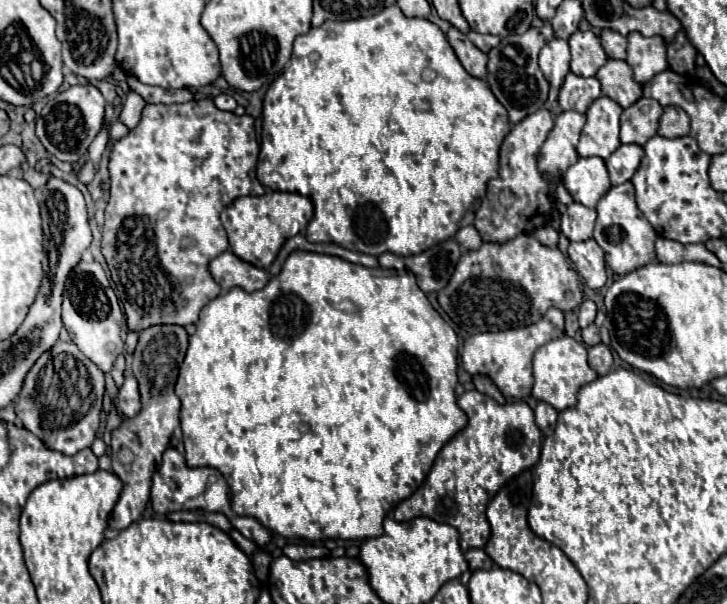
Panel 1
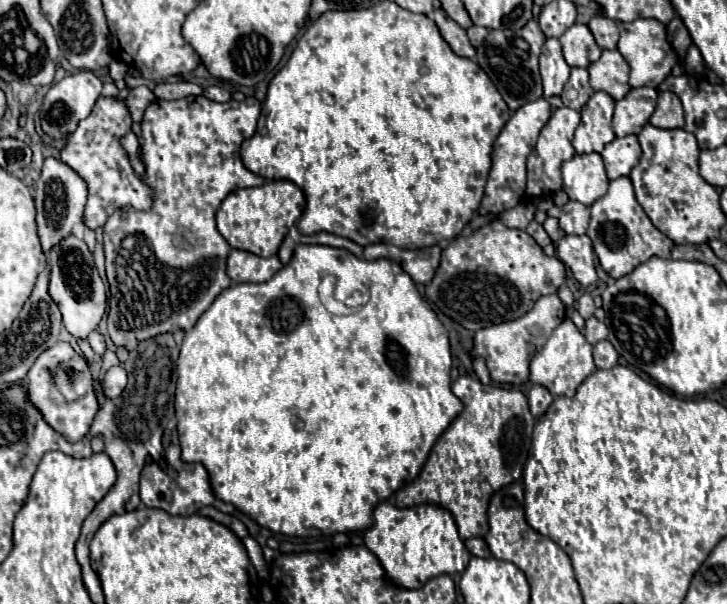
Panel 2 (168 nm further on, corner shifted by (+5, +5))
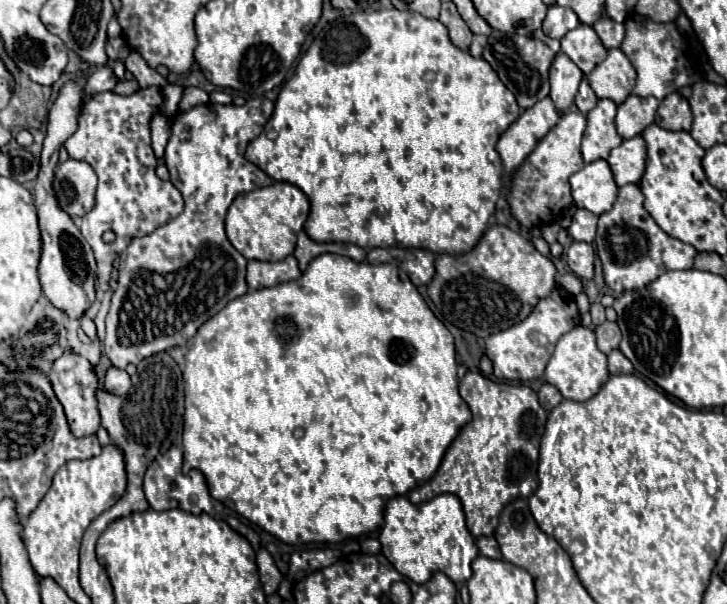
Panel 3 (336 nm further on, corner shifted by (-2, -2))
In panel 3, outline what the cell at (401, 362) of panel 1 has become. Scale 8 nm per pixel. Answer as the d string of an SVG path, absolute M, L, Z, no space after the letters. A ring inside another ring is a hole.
M321 254L319 258L315 258L311 262L311 266L307 268L307 272L297 280L297 284L301 288L287 288L287 284L279 284L279 286L271 286L271 288L261 288L261 290L249 290L245 296L239 296L235 300L231 300L223 310L219 310L215 316L211 316L201 330L197 330L193 344L185 356L187 364L185 364L185 372L183 372L183 380L185 380L185 424L183 424L183 472L189 472L191 468L197 468L203 472L209 492L215 500L223 502L225 506L229 506L231 510L239 512L241 516L245 516L247 520L251 520L253 524L261 526L263 530L267 530L269 534L277 536L279 540L283 540L285 544L293 544L293 546L303 546L303 544L327 544L327 542L341 542L343 538L355 538L355 536L363 536L363 534L373 534L381 528L383 524L383 510L389 498L393 496L401 496L411 492L415 486L421 486L423 482L427 482L439 468L445 450L449 448L449 444L455 440L455 436L459 434L459 430L471 420L471 410L467 406L467 402L459 396L457 390L457 362L455 362L455 340L453 334L445 328L445 324L441 320L435 318L435 314L429 310L429 306L425 304L425 300L421 298L421 294L417 292L417 288L411 284L411 280L406 273L399 270L399 266L395 266L393 262L387 264L367 264L367 262L355 262L351 258L343 258L339 254ZM351 296L357 296L357 304L351 302Z

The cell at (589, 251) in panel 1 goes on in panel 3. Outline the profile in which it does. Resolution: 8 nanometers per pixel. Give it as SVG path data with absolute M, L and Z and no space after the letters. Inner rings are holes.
M573 242L569 246L569 268L579 278L593 278L595 250L587 242Z

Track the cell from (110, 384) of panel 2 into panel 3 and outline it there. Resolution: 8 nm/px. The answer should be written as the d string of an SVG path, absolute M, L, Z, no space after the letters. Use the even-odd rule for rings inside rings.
M109 368L105 378L103 378L103 386L107 392L111 392L115 396L125 396L131 388L131 378L121 368Z

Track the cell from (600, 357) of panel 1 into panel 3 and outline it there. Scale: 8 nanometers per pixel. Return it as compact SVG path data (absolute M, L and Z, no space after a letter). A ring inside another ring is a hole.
M613 350L609 356L609 372L611 374L631 374L633 366L621 350Z

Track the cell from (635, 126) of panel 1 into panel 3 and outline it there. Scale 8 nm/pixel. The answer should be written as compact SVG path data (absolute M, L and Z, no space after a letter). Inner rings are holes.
M631 94L623 104L617 106L617 132L621 138L633 138L635 134L641 134L649 124L653 124L657 114L657 98L647 96L635 96Z

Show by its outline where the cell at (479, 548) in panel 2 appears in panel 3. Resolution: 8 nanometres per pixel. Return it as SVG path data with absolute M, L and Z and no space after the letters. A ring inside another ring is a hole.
M481 536L481 538L477 538L477 548L487 558L501 558L499 544L497 544L497 540L493 536Z

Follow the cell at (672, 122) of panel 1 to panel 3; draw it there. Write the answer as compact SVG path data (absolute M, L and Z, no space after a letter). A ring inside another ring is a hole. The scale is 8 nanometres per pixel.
M679 92L669 94L659 104L655 124L665 130L685 130L687 132L693 124L693 116L691 116L691 108L689 108L687 98L683 98Z

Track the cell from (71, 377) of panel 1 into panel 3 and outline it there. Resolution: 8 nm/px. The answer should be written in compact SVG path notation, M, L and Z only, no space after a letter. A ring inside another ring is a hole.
M65 352L59 360L55 360L55 364L49 372L49 380L53 384L53 390L59 398L59 402L65 408L71 432L79 438L95 434L97 428L101 426L101 420L99 420L99 408L97 408L97 402L95 402L97 378L93 374L93 368L91 368L89 360L85 360L83 356L75 354L75 352Z

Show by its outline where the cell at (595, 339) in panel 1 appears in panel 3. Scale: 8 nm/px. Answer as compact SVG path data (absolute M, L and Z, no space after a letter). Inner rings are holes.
M605 322L603 326L597 326L595 328L595 334L597 334L597 346L599 346L601 352L609 354L611 350L619 348L621 330L619 330L617 322Z

